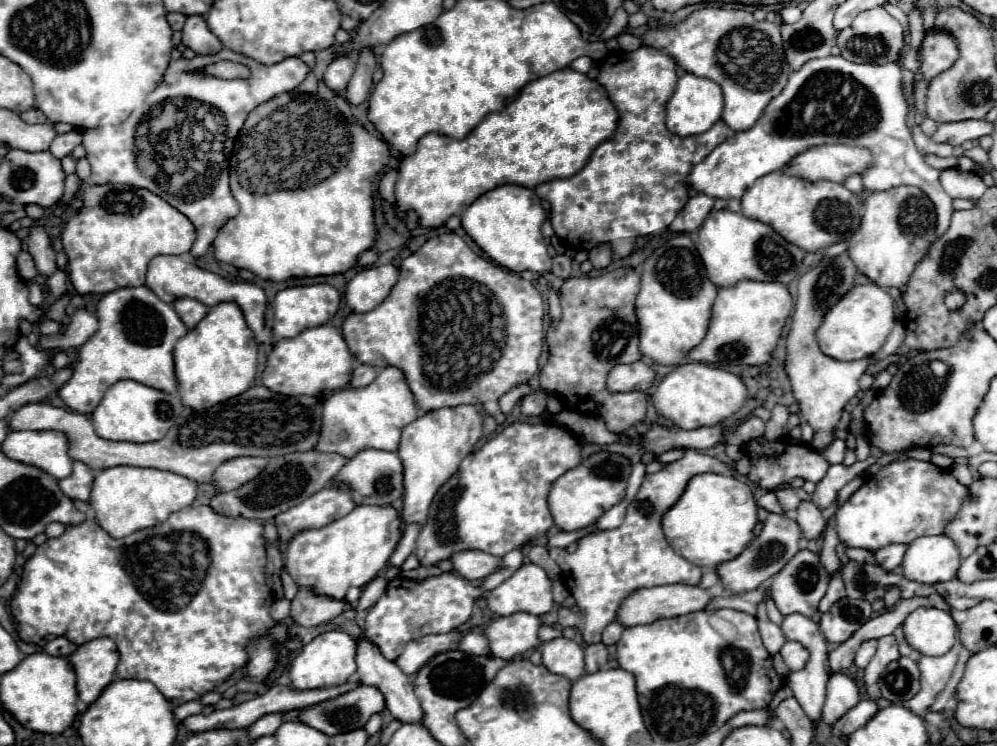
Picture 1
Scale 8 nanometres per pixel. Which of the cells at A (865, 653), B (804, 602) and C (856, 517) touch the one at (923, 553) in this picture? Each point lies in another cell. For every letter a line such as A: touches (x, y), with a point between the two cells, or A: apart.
A: apart
B: apart
C: touches (925, 535)

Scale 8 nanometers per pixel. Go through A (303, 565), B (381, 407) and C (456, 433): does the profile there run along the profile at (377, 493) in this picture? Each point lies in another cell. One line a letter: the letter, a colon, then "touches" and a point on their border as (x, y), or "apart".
A: touches (373, 505)
B: touches (372, 448)
C: touches (403, 472)

